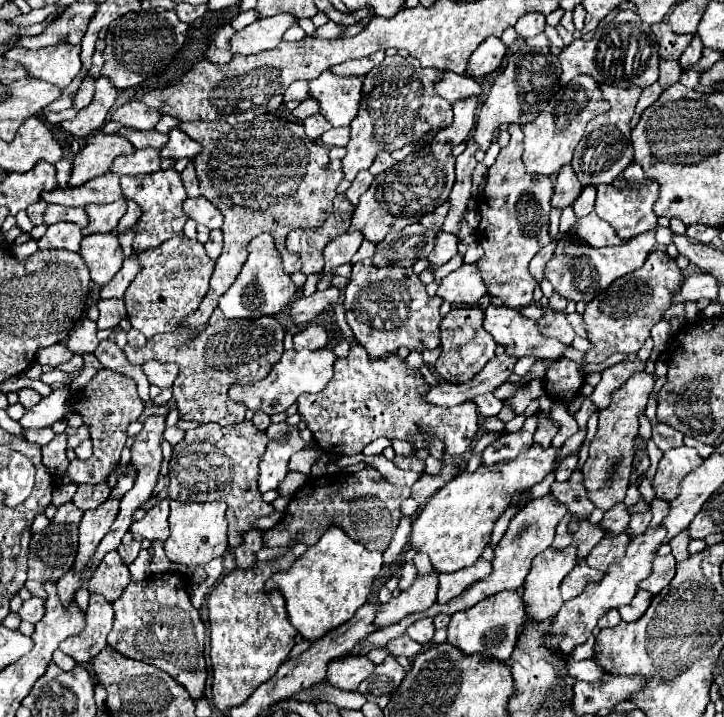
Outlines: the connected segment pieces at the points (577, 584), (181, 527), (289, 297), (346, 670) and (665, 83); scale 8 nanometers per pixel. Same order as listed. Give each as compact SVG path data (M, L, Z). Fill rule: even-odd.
M585 559L579 561L579 563L575 565L575 569L561 581L563 601L565 601L565 599L571 599L571 597L575 597L575 595L579 595L589 581L601 581L601 577L603 577L603 573L599 573L599 571L593 569L593 567L589 567L589 565L585 563Z
M173 499L171 501L171 515L169 527L171 535L165 543L165 553L173 563L185 565L205 565L215 557L223 557L227 551L227 521L225 521L227 505L223 501L213 503L183 503Z
M269 233L257 235L247 249L249 259L245 261L235 283L219 299L219 307L227 319L245 319L245 317L261 317L267 313L271 315L281 313L283 307L289 301L295 301L297 295L297 285L291 281L289 275L283 273L279 251L275 249L273 237Z
M343 655L329 663L327 681L337 689L351 691L357 689L359 683L367 679L367 675L371 675L371 669L375 669L375 665L363 655Z
M659 59L659 83L663 89L671 87L675 81L679 81L683 69L677 61L671 59Z

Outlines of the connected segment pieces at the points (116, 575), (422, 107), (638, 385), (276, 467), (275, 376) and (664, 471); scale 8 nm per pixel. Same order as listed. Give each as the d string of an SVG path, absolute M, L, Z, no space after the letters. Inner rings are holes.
M109 551L103 557L97 571L93 573L91 581L87 583L87 589L89 593L99 593L109 603L113 603L119 597L119 593L123 593L123 589L129 585L129 581L131 581L129 565L121 559L117 551Z
M385 57L383 63L379 63L375 69L371 69L365 79L363 79L363 93L359 101L359 111L357 117L351 121L351 141L347 145L347 155L343 157L343 175L347 181L353 181L355 175L363 169L369 169L375 157L381 151L395 151L401 149L403 145L423 137L431 129L437 127L449 127L453 121L453 111L451 103L447 103L443 97L439 97L433 89L433 83L441 77L441 71L437 69L423 69L415 57Z
M641 371L631 375L617 391L611 395L611 405L603 411L599 411L599 429L595 439L589 447L589 457L583 465L585 475L585 487L589 489L589 497L593 499L595 507L599 509L611 509L615 503L621 503L625 499L625 491L629 485L631 465L635 457L633 441L639 431L639 417L645 413L649 393L653 391L655 377ZM611 477L611 479L609 479Z
M285 421L271 423L267 427L267 449L259 463L259 489L261 493L269 489L277 489L279 483L289 473L289 459L293 453L301 451L307 443L299 435L297 425L289 425Z
M325 347L315 349L315 351L309 351L309 349L283 351L281 359L275 363L275 367L269 371L269 375L265 379L255 381L251 385L233 385L229 389L229 399L235 403L247 405L247 409L251 409L251 411L263 409L269 415L287 411L301 393L319 393L331 381L335 359L337 359L335 353Z
M677 447L671 449L663 455L663 459L659 461L657 473L653 477L653 487L655 487L655 495L661 499L675 499L679 495L679 485L683 481L683 477L691 471L695 471L699 465L703 463L703 459L697 455L697 449L693 447Z

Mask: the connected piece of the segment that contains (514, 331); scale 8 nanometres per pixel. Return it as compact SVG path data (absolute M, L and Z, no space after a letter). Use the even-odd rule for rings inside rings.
M491 305L485 309L483 325L493 339L499 345L505 345L507 353L513 353L515 357L535 355L537 359L559 359L567 349L565 343L543 337L537 321L521 315L519 309Z

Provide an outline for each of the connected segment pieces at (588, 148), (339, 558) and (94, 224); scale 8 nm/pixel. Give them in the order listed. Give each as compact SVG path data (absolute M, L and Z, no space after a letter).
M599 85L603 97L609 101L611 109L591 121L587 125L587 133L583 135L583 141L575 147L575 157L571 161L571 167L575 169L581 185L601 185L611 183L615 177L621 175L621 171L633 163L633 145L631 145L631 127L629 121L633 117L633 109L639 101L641 87L629 85L629 87L617 87L617 85Z
M331 525L317 545L309 547L289 571L277 573L265 583L267 593L281 591L287 603L287 613L293 627L309 641L323 637L323 633L343 625L349 617L367 603L373 577L379 575L383 557L379 551L369 551L355 543L341 527Z
M119 199L115 203L105 203L105 205L91 203L91 205L85 207L85 211L89 215L89 225L83 231L85 235L91 235L91 233L111 233L111 231L115 231L119 219L125 215L127 201Z

